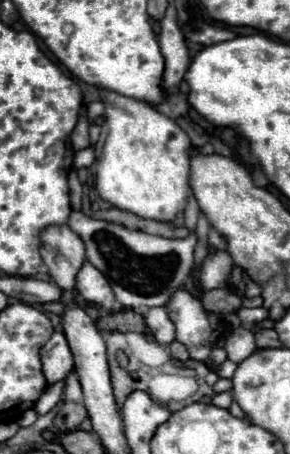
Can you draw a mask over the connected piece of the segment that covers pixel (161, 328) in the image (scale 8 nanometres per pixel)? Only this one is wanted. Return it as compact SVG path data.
M149 308L145 314L147 326L159 344L171 344L175 340L175 326L165 308Z

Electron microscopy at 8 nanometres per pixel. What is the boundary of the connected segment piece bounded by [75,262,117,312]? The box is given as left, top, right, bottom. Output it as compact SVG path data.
M85 262L79 268L77 278L75 278L75 288L83 300L95 302L99 310L107 312L117 304L107 278L91 262Z

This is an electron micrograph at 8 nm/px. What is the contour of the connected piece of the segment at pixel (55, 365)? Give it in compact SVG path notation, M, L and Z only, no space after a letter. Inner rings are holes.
M55 330L49 342L41 348L41 362L47 384L63 380L73 370L73 354L61 330Z

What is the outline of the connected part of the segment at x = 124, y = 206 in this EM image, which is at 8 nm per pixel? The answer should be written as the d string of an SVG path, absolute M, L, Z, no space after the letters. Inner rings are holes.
M99 90L105 102L105 124L109 134L95 164L95 188L101 200L145 220L173 222L187 208L189 194L189 148L187 134L149 104Z

